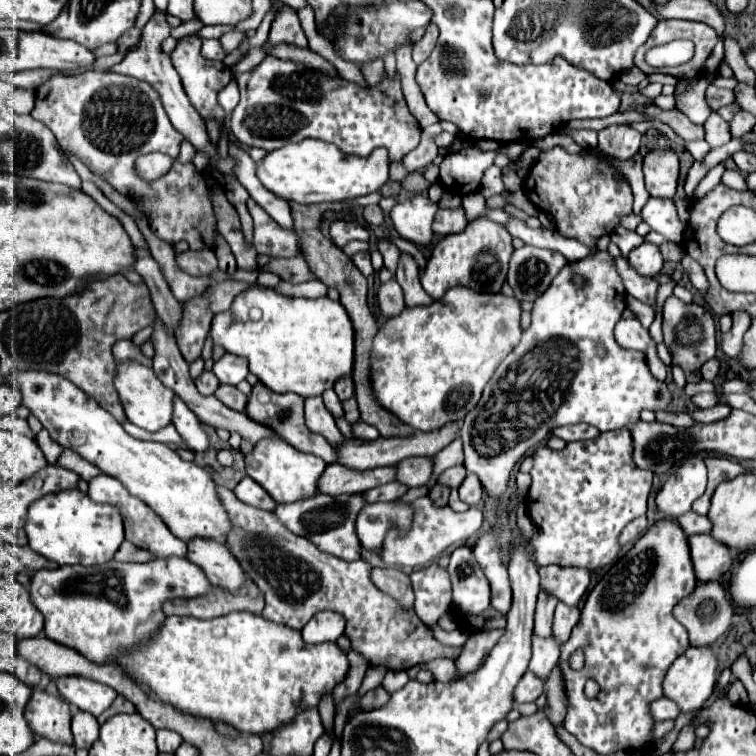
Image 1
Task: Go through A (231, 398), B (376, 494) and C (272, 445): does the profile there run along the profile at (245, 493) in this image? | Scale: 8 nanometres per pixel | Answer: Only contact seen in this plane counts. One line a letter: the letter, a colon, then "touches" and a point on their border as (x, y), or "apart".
A: apart
B: apart
C: touches (263, 488)

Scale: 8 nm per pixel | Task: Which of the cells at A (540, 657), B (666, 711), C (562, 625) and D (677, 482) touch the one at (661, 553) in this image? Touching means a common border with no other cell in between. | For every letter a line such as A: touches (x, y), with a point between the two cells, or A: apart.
A: touches (559, 653)
B: touches (649, 708)
C: touches (572, 628)
D: touches (668, 518)

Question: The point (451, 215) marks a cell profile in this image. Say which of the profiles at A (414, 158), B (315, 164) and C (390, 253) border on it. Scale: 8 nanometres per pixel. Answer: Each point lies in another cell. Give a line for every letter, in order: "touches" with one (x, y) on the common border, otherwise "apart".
A: apart
B: apart
C: apart

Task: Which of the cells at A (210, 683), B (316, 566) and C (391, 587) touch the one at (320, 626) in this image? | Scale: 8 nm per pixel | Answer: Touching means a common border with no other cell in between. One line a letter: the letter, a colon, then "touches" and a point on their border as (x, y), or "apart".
A: touches (314, 643)
B: touches (328, 610)
C: apart

